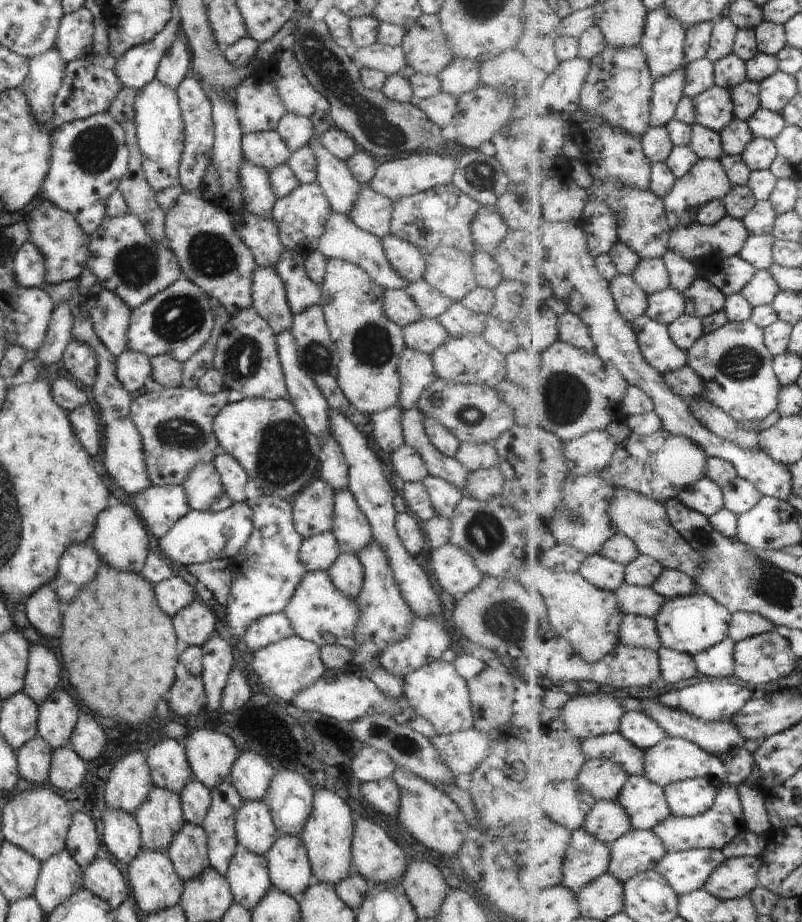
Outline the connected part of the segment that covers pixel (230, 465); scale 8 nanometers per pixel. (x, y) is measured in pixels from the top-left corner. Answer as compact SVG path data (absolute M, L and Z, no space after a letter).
M228 453L218 455L214 458L213 465L218 471L218 476L220 476L222 488L231 502L246 502L244 488L246 488L246 484L250 480L243 466L240 466L240 463Z

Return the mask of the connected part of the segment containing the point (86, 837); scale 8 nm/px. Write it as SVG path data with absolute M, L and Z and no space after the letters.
M73 814L65 840L65 850L80 865L82 871L97 857L100 842L94 821L86 814Z

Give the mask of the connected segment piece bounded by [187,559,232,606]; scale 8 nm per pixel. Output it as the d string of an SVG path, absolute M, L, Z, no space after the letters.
M214 559L205 563L187 566L188 572L202 582L213 598L225 606L231 585L231 571L228 563L222 559Z

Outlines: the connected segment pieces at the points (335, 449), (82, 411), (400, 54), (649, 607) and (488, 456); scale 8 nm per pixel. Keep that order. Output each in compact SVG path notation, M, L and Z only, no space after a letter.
M330 434L323 440L321 456L323 465L321 467L321 479L327 482L334 492L345 491L349 485L348 465L342 454L340 445Z
M92 402L79 406L70 411L70 424L72 430L76 434L76 438L82 442L82 446L86 452L94 457L100 452L100 422L98 416L94 412L94 404Z
M376 42L367 47L352 47L349 54L363 67L381 70L387 75L393 75L407 66L405 51L401 46L391 47Z
M628 582L617 590L617 593L620 595L626 614L641 617L656 618L669 601L654 587L641 587Z
M461 443L454 458L468 471L498 467L500 457L491 443Z

